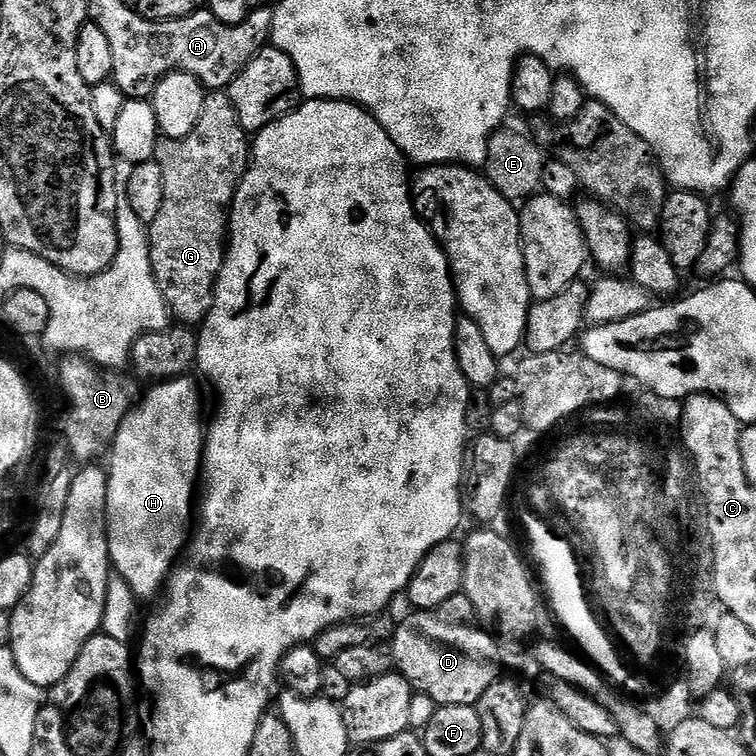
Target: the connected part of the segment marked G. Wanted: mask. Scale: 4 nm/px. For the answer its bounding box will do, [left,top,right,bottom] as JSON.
[148,90,250,326]

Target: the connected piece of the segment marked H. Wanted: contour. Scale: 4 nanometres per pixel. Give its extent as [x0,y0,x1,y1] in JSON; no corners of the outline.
[106,378,206,598]

